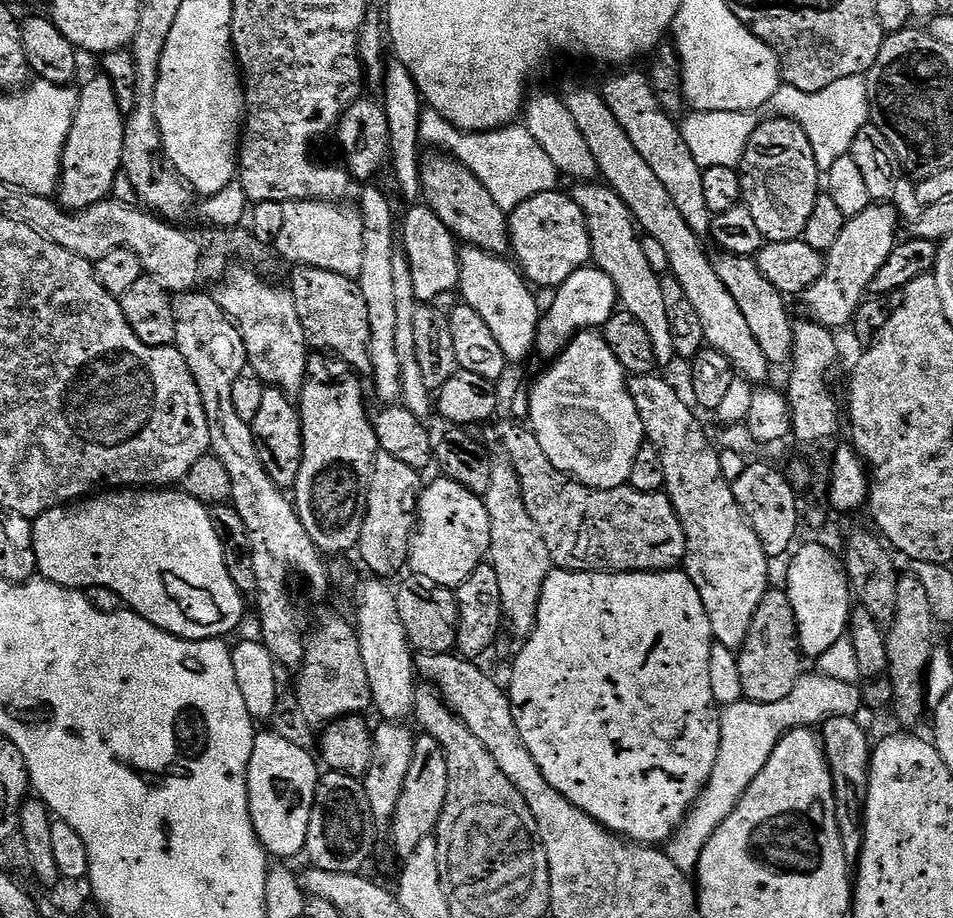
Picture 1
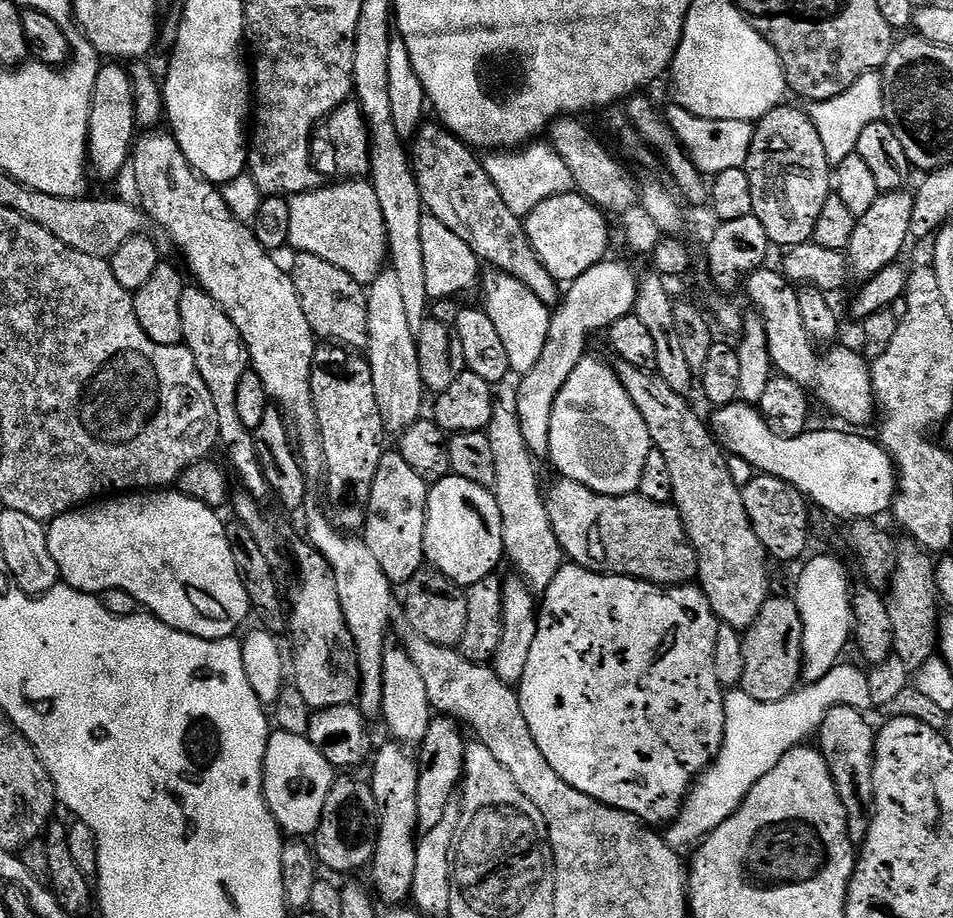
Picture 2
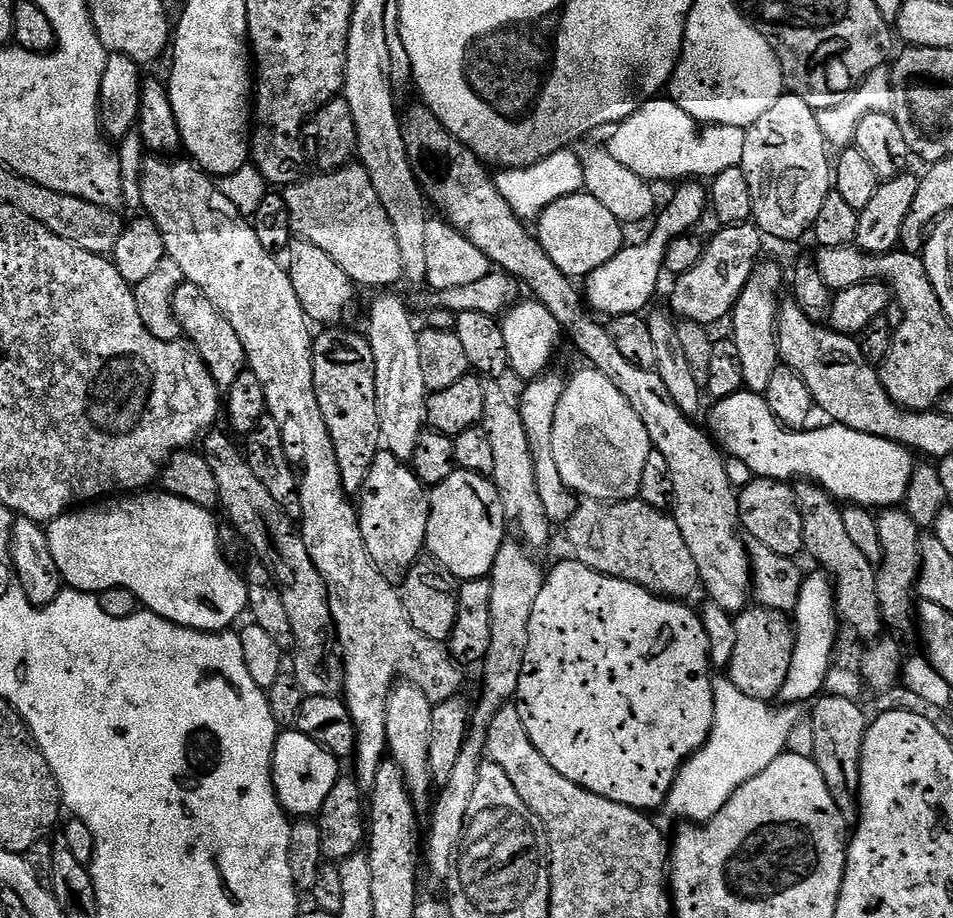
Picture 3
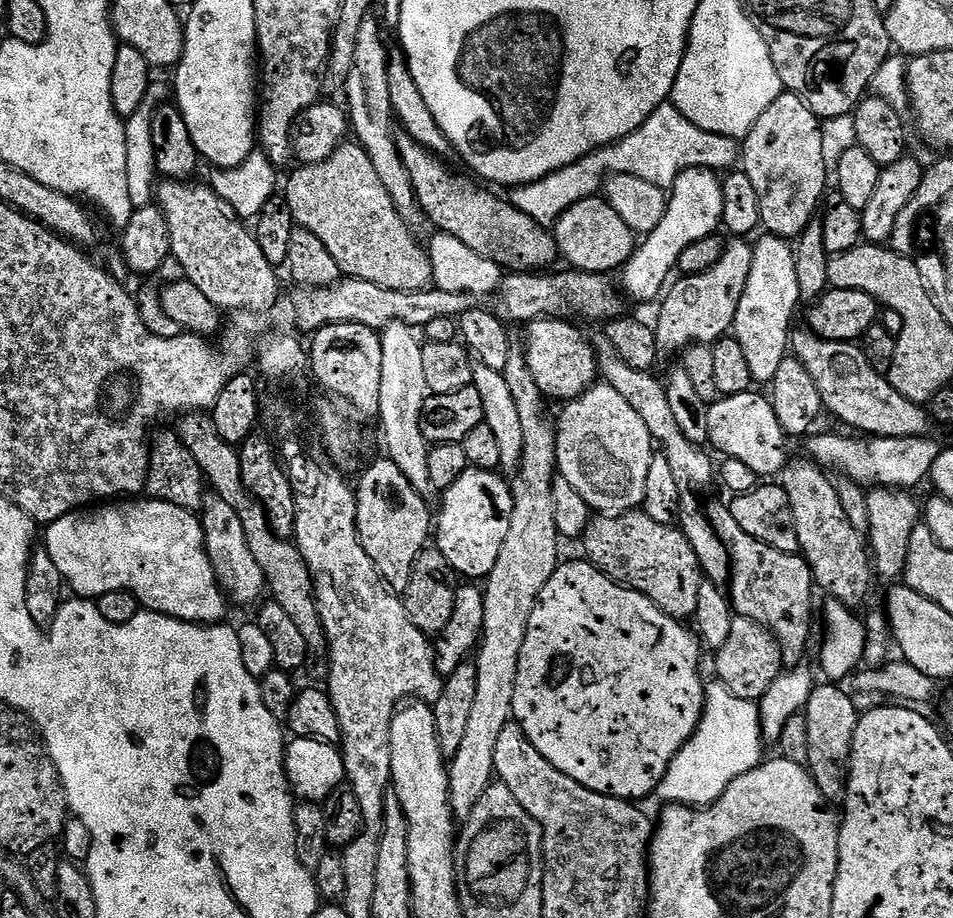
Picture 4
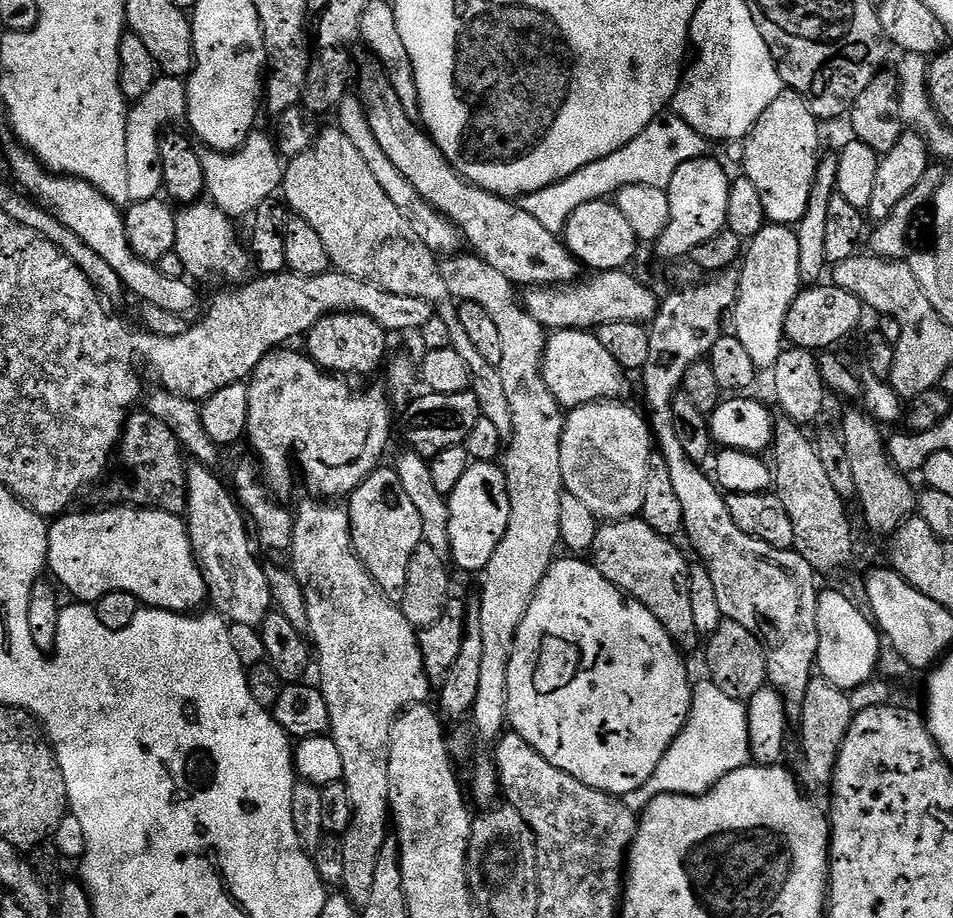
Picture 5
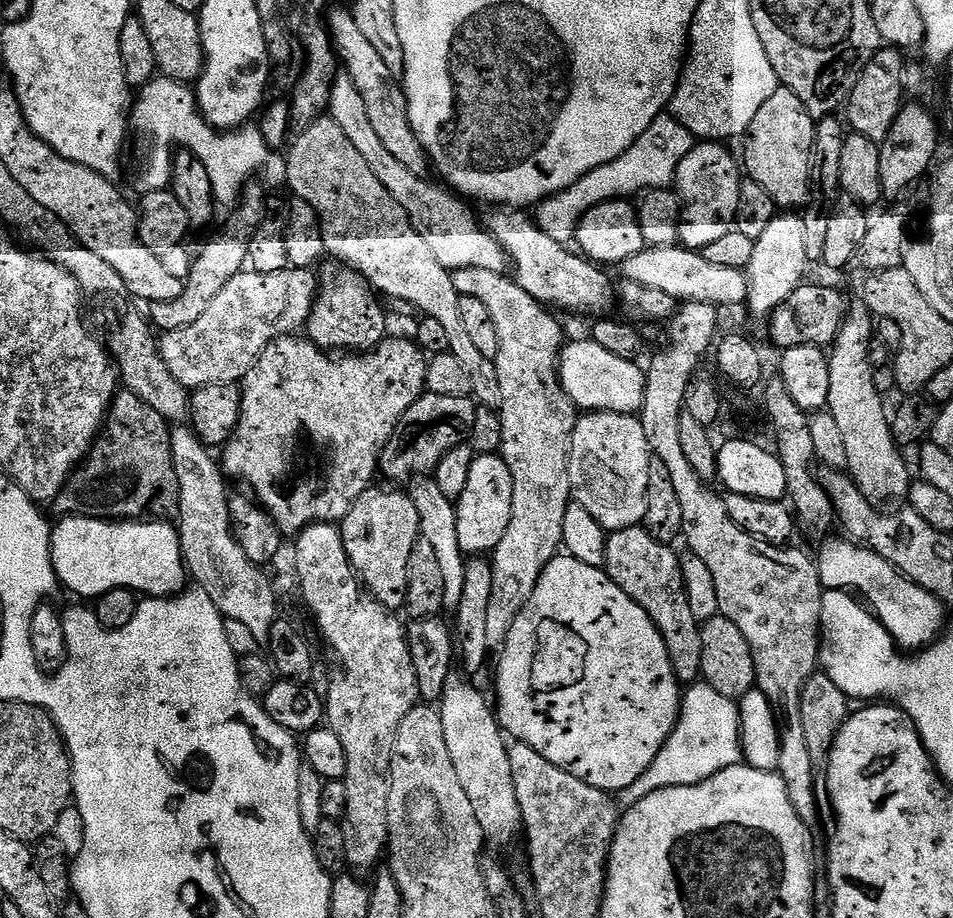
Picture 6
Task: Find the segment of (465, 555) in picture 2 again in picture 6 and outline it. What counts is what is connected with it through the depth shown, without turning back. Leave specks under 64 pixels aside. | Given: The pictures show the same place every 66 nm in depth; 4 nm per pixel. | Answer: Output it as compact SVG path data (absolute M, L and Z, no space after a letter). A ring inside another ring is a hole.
M499 454L477 456L470 466L470 478L466 478L466 488L459 500L455 501L458 546L464 554L480 558L496 551L506 526L510 526L510 510L514 506L514 478L510 478L510 466Z

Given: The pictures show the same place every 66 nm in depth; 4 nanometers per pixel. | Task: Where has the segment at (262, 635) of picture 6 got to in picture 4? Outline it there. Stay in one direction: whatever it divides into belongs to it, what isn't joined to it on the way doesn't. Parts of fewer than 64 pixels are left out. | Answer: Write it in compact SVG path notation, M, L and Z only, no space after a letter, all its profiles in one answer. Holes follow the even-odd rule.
M208 494L204 497L204 507L200 509L198 515L200 525L204 527L206 554L214 566L214 574L221 588L230 597L233 605L252 603L255 605L261 599L259 596L265 595L266 585L262 566L258 566L258 562L254 562L254 554L250 554L246 530L242 530L242 521L238 518L238 514L234 514L234 510L226 502L222 502L222 498Z

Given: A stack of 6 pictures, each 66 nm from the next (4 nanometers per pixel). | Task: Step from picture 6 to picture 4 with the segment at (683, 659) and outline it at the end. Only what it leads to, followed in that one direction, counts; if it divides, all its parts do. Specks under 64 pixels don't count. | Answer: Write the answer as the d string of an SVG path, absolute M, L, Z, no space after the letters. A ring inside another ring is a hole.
M643 510L600 514L588 521L588 529L582 537L583 544L585 552L583 555L587 563L593 564L599 572L603 572L626 588L641 592L670 618L688 622L695 617L698 610L698 586L702 586L706 581L700 570L698 554L694 554L694 546L690 546L690 542L679 527L654 522L654 518L650 518Z

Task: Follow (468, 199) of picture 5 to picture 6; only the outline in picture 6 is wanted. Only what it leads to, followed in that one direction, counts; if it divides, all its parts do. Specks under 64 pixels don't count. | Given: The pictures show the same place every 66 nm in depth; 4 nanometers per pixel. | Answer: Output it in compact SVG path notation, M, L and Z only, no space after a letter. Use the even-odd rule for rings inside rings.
M347 7L334 8L327 13L328 33L331 34L332 44L335 45L336 53L342 61L343 71L352 79L354 87L358 89L358 95L364 100L368 117L374 125L378 139L381 140L382 146L386 146L386 151L390 155L398 158L402 166L406 166L406 170L414 170L414 174L424 176L429 171L430 165L425 149L420 147L415 134L412 133L408 117L408 99L401 81L394 74L390 74L386 61L358 30L358 22L354 22L351 11ZM527 211L493 212L496 213L486 220L486 227L507 254L516 284L522 286L530 298L552 310L561 308L564 312L577 312L580 316L592 316L591 318L607 317L611 313L608 311L617 307L617 285L614 280L612 284L601 265L585 258L567 244L554 242L554 238L540 229Z

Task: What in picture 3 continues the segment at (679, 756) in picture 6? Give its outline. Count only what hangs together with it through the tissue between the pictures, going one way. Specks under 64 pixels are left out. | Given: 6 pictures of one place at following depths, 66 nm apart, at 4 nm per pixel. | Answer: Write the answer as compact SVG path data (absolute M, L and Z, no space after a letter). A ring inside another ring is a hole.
M713 679L712 689L716 703L712 733L708 735L708 741L680 767L680 773L677 774L672 789L668 791L668 796L664 800L662 815L668 820L684 820L680 822L691 822L699 826L705 824L710 818L714 818L714 814L718 814L718 810L722 810L722 806L730 802L738 786L762 774L762 770L766 770L766 766L770 766L774 758L778 758L785 752L789 747L788 739L791 738L792 731L795 730L796 723L800 720L801 709L799 707L769 706L763 700L742 694L742 690L738 690L738 686L734 686L734 682L730 679Z

